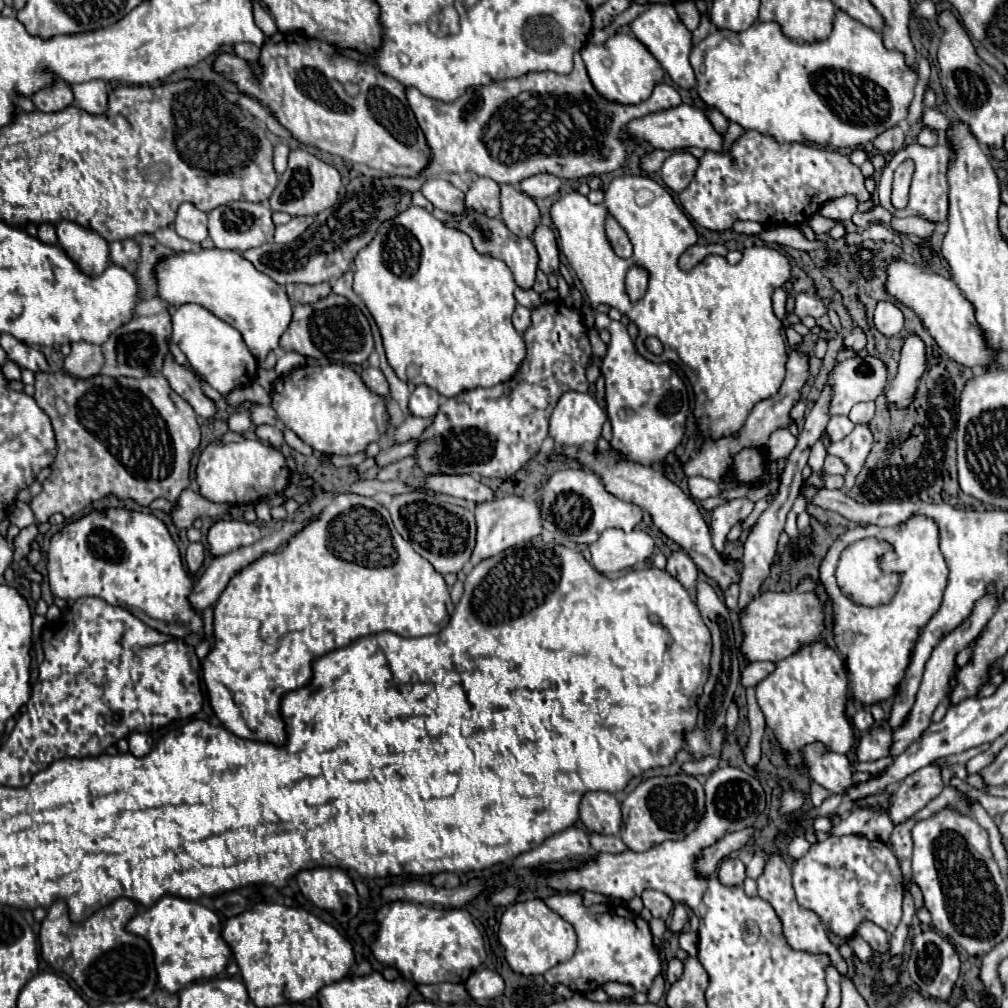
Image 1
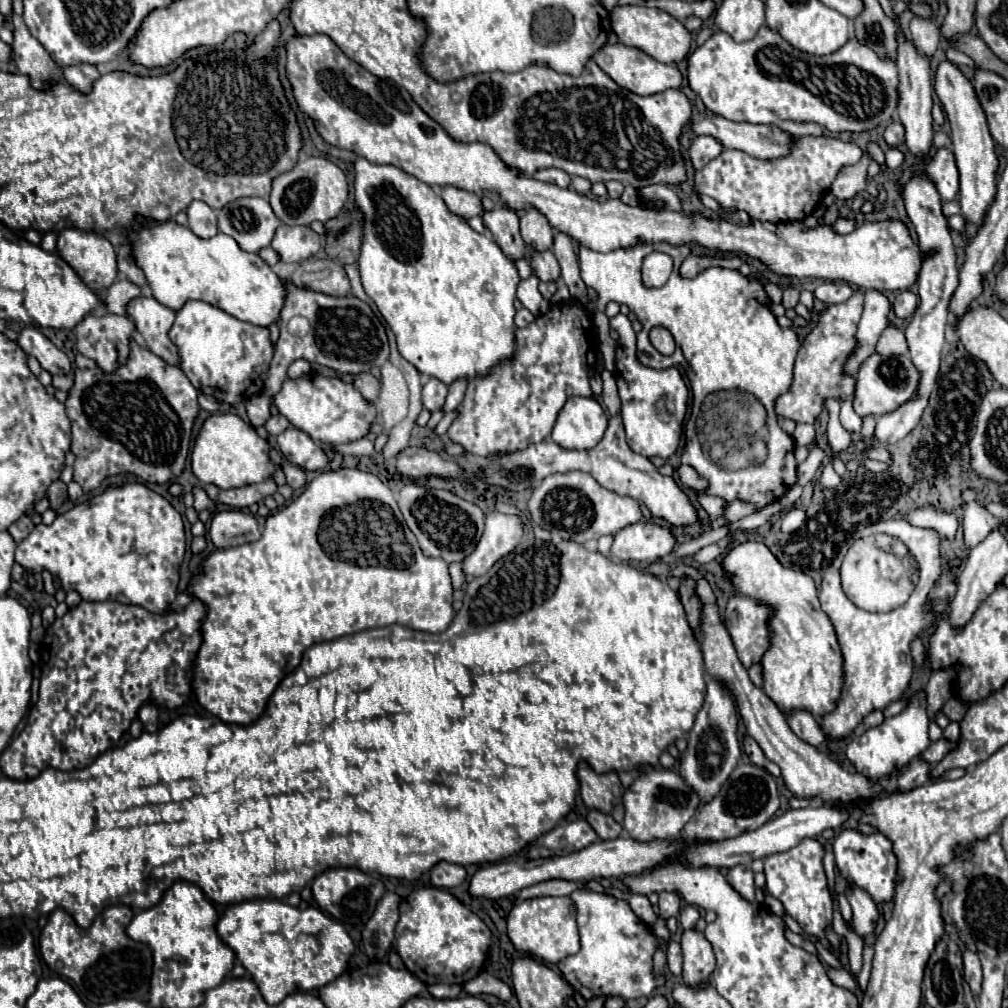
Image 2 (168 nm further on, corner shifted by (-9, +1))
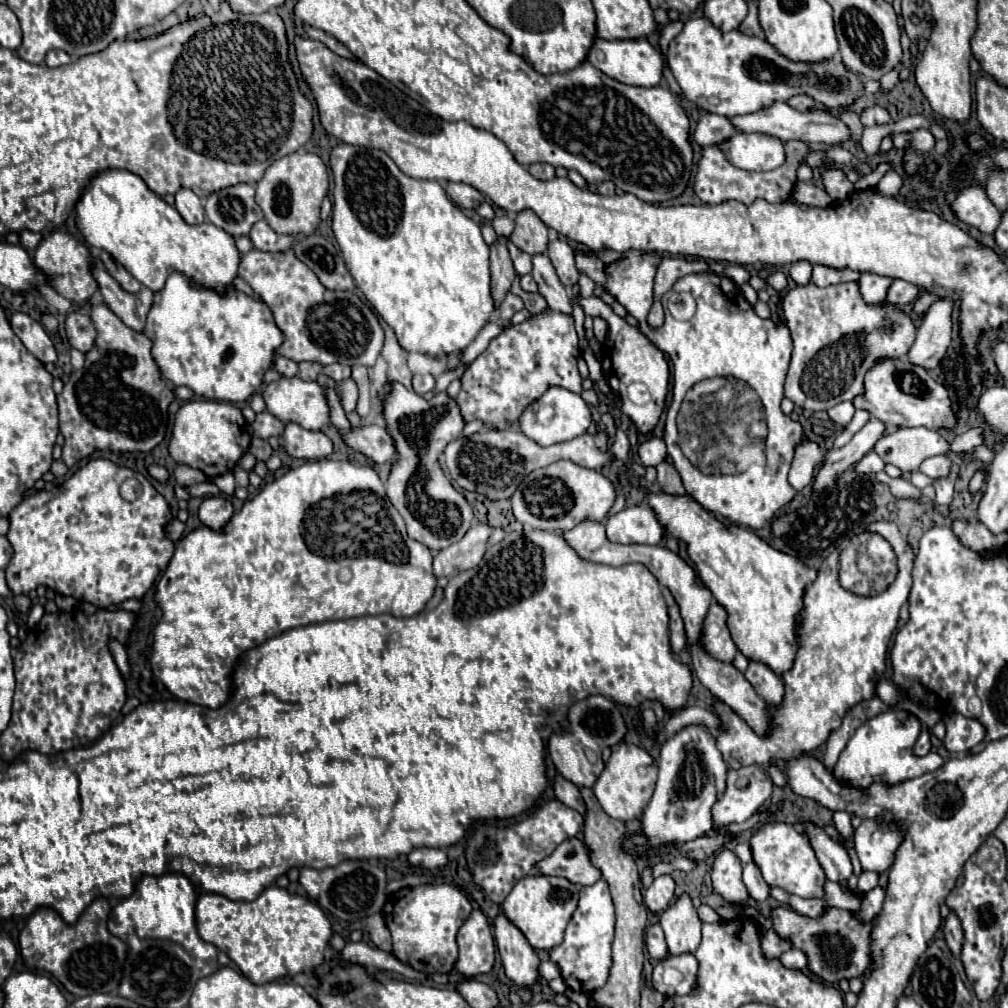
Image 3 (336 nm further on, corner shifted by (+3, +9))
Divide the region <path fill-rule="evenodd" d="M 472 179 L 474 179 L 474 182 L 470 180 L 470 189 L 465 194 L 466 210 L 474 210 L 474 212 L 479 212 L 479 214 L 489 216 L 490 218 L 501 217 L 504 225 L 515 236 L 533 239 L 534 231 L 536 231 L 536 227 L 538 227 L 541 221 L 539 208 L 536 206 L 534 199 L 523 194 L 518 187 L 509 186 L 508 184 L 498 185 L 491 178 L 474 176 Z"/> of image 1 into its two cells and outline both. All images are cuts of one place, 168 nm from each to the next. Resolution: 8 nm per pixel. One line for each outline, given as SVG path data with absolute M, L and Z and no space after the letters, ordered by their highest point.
M474 176L472 179L474 182L470 180L470 189L465 194L465 209L474 210L490 218L501 217L500 185L484 176Z
M500 185L501 220L519 238L533 239L541 218L535 200L519 191L518 187Z

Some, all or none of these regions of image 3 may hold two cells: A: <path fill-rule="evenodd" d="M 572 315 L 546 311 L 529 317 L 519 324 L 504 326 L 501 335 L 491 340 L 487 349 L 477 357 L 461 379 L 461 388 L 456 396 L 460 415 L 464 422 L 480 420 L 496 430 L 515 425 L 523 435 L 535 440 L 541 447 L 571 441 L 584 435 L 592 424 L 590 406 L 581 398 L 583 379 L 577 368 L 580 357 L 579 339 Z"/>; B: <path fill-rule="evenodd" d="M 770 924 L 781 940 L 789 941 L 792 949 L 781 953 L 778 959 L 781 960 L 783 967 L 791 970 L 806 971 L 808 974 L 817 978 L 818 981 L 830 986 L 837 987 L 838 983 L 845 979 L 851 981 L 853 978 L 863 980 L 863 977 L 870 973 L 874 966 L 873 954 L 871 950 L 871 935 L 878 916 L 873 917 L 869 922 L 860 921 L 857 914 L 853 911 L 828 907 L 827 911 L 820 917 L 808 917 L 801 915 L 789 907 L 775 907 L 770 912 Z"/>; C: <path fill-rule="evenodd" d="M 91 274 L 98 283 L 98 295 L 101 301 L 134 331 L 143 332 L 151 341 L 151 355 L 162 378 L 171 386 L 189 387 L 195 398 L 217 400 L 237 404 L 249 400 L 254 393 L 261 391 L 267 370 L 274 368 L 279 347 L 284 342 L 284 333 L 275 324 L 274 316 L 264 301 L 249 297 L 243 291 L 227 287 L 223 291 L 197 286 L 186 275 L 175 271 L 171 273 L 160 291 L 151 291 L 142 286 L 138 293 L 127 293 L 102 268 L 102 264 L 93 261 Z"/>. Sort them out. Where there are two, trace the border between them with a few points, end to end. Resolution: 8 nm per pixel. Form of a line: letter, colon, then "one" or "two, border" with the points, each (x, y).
A: two, border (579, 394), (559, 385), (551, 385), (518, 415), (515, 419), (515, 424)
B: two, border (792, 948), (800, 950), (806, 957), (805, 970)
C: two, border (154, 292), (148, 312), (142, 331)

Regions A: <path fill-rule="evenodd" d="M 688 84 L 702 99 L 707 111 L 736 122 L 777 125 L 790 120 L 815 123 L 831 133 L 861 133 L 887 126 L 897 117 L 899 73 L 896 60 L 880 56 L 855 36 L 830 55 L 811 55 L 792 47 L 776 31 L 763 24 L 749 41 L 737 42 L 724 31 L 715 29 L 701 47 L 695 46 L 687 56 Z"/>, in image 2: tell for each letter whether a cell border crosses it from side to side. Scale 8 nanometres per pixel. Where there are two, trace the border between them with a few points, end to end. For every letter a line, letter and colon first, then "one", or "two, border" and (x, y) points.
A: one

